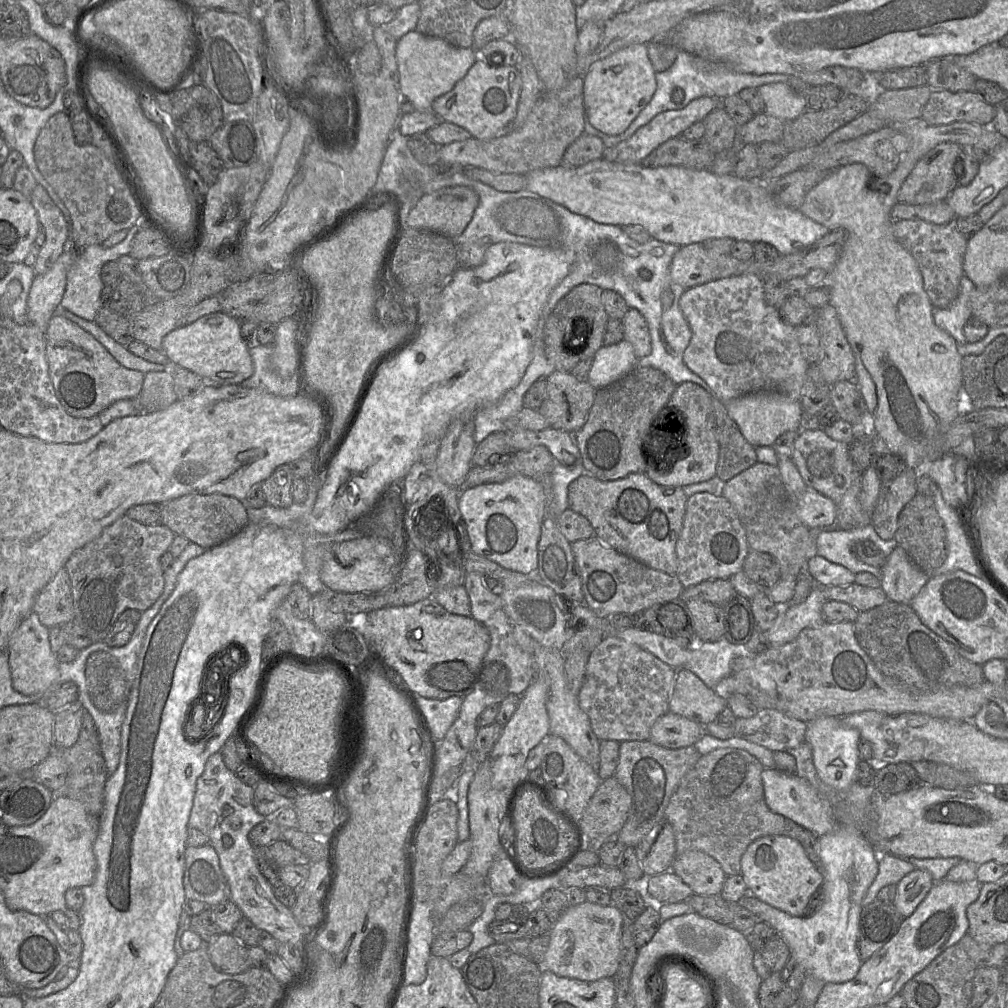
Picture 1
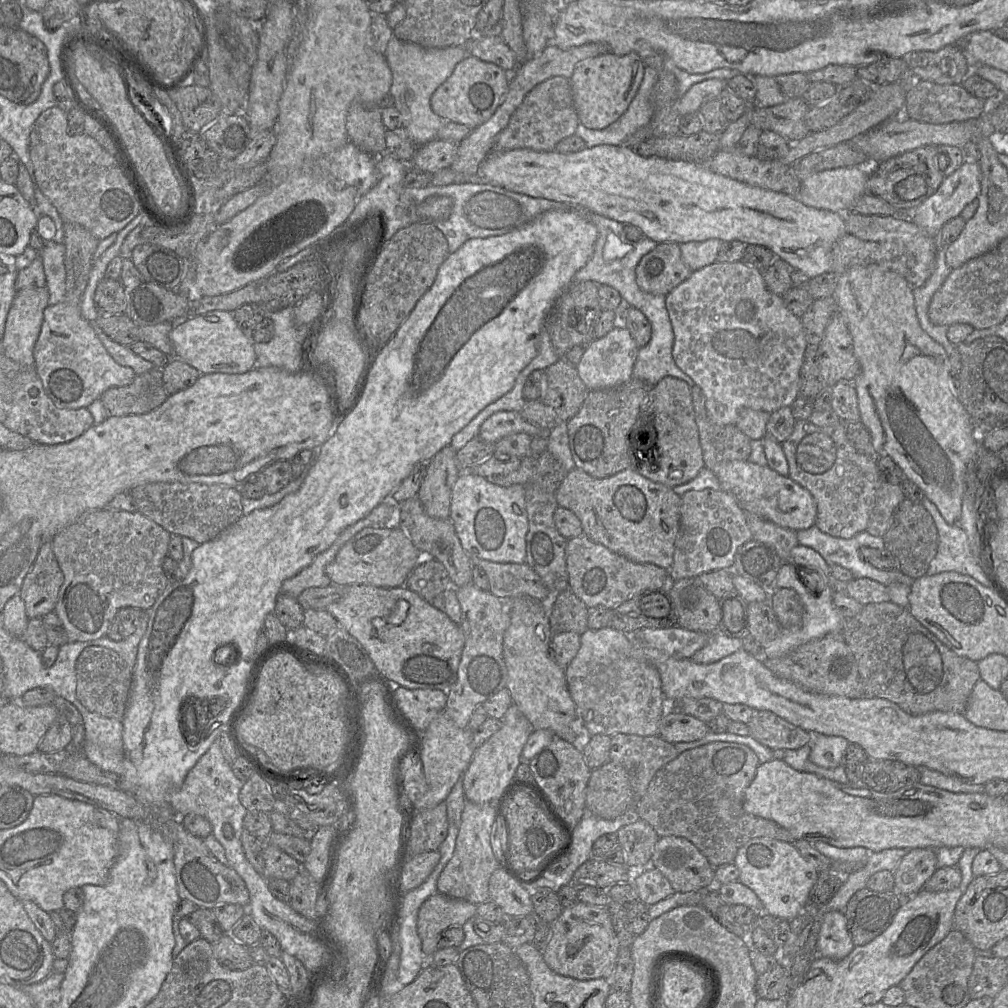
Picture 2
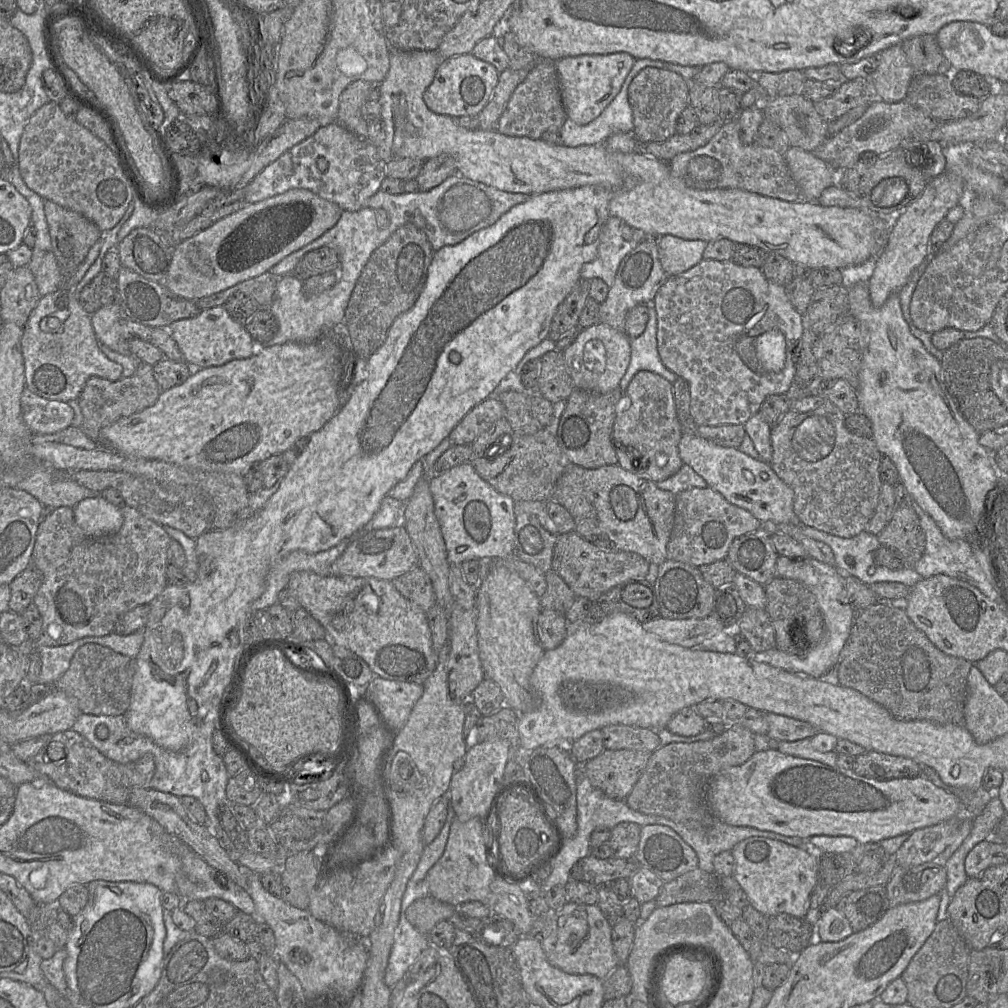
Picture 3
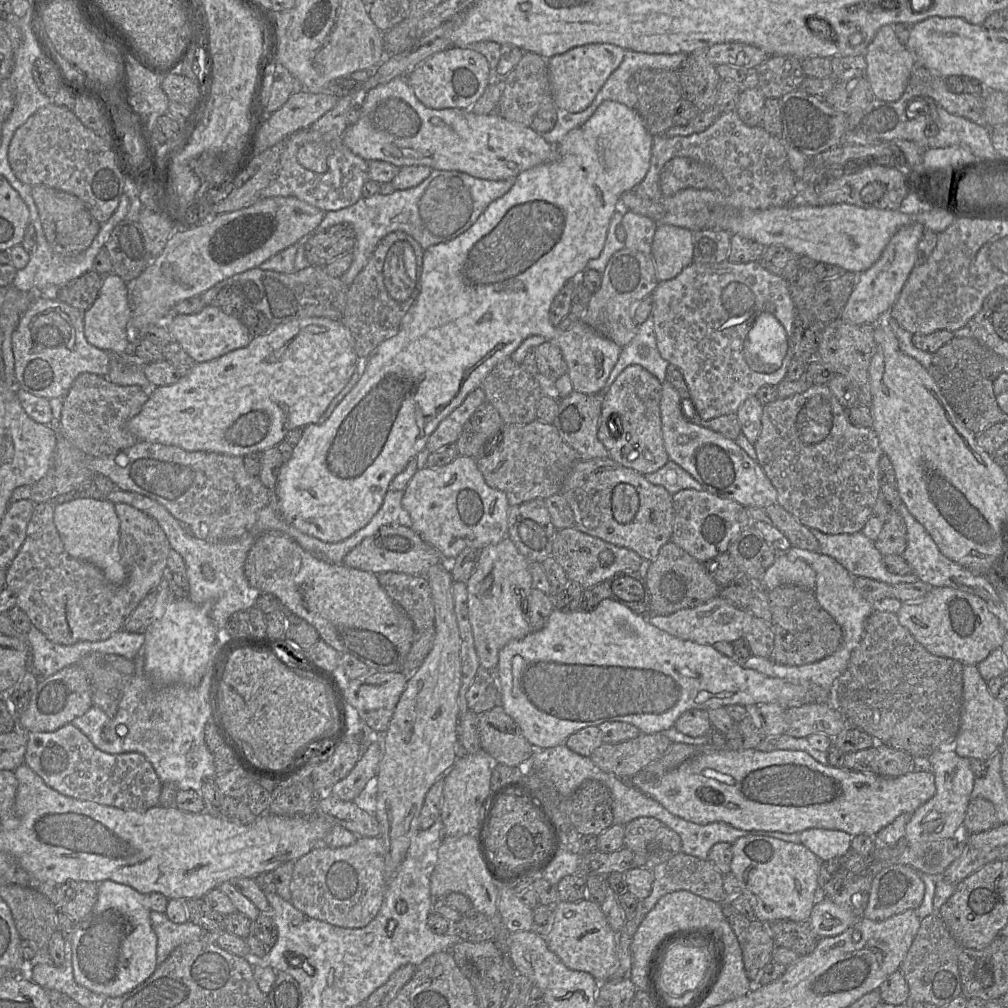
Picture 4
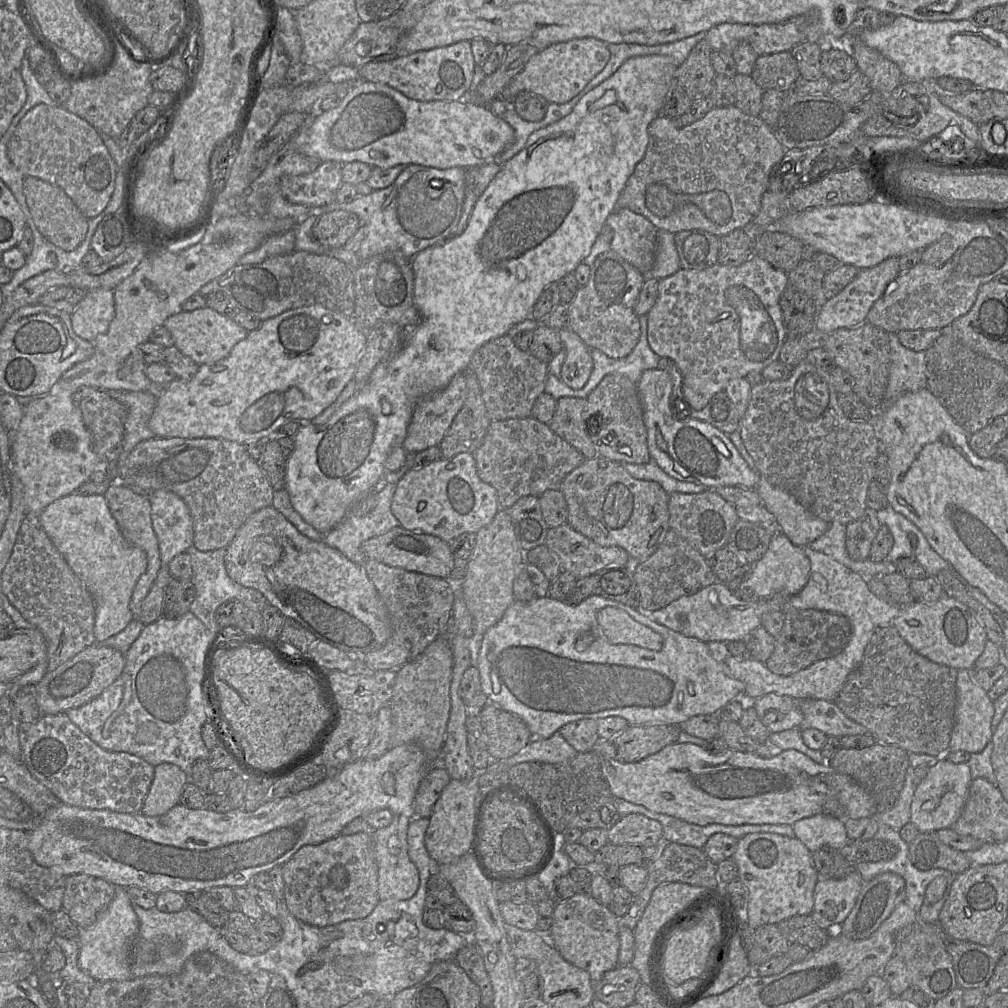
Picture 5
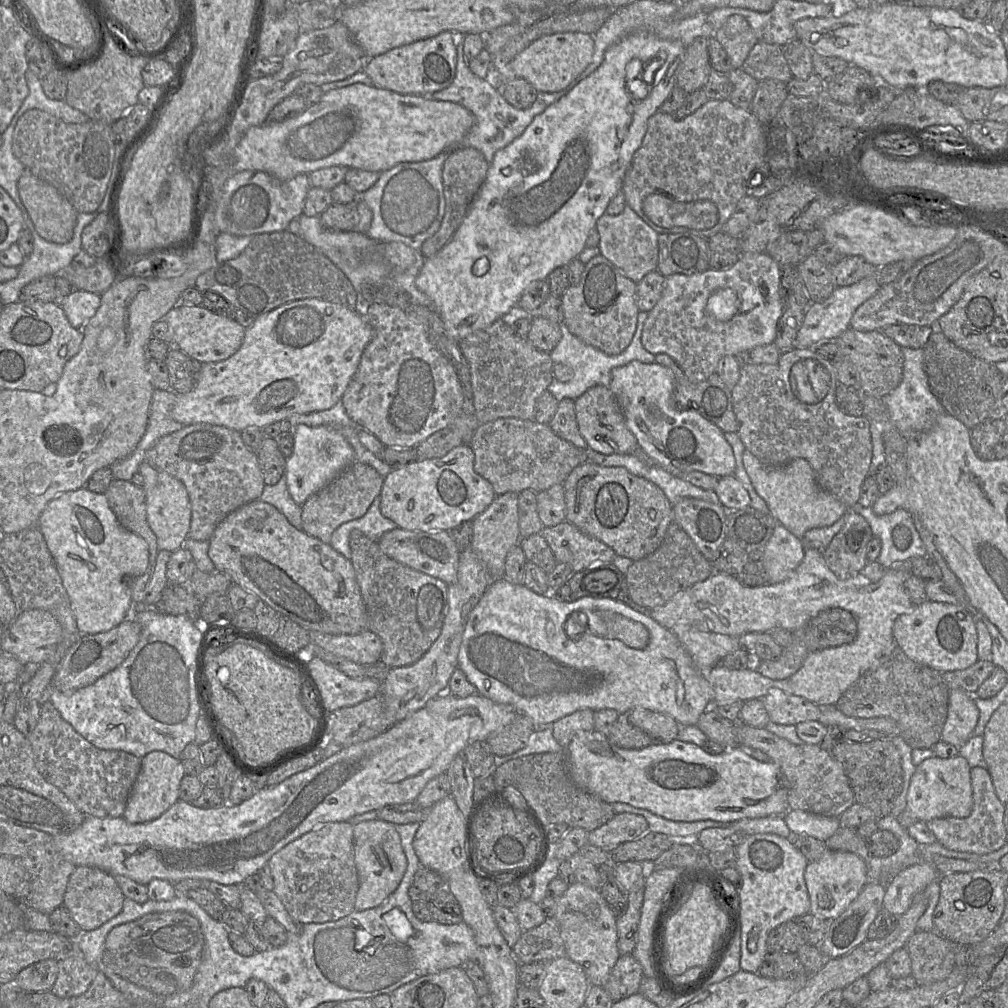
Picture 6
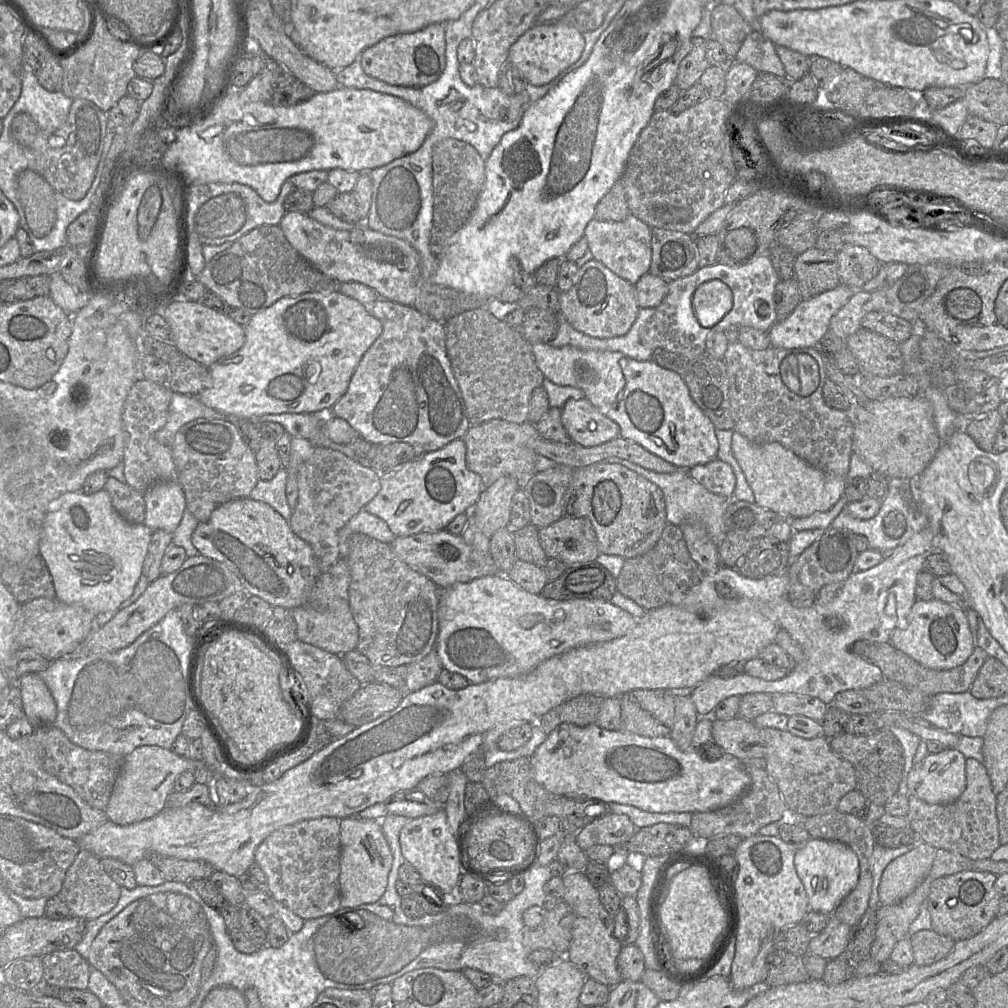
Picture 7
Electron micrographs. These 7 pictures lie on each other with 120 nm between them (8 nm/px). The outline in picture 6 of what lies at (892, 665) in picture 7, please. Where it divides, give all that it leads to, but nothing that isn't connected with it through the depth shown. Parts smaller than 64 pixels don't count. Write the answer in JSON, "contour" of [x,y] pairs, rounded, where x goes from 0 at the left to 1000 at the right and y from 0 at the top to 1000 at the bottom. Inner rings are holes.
{"contour":[[[970,655],[956,665],[936,667],[935,672],[942,685],[952,684],[966,689],[987,662],[983,656]]]}

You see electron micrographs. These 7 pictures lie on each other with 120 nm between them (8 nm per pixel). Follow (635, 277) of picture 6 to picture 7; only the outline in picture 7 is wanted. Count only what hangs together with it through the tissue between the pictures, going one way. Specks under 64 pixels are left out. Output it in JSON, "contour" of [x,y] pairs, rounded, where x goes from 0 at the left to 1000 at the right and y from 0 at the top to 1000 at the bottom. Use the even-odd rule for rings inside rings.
{"contour":[[[625,212],[615,220],[595,219],[588,216],[580,225],[579,235],[588,257],[596,260],[615,276],[629,283],[644,271],[646,262],[646,225]]]}

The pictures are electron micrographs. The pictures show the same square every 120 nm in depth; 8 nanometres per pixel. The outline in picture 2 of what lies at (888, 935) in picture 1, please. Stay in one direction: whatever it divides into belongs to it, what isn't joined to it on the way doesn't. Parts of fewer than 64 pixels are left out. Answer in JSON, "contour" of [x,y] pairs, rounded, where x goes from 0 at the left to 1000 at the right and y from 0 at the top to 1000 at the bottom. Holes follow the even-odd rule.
{"contour":[[[861,880],[850,884],[840,896],[840,922],[848,939],[872,929],[894,900],[894,891],[885,885],[869,885]]]}

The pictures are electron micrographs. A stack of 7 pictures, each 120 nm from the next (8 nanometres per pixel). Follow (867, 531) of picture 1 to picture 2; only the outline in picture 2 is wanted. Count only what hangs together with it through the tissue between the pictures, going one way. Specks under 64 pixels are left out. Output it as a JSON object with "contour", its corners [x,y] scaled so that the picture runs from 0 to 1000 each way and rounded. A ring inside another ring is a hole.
{"contour":[[[806,522],[801,525],[796,525],[790,527],[791,535],[793,540],[801,542],[812,548],[822,561],[832,561],[836,563],[843,565],[848,572],[850,573],[862,573],[864,575],[870,576],[878,581],[881,581],[885,578],[894,578],[904,582],[904,579],[907,574],[895,568],[892,564],[886,565],[872,565],[859,557],[853,552],[853,545],[855,543],[864,543],[869,545],[877,545],[877,537],[875,533],[868,533],[862,530],[861,528],[856,527],[845,534],[836,535],[824,532],[813,527],[810,522]]]}

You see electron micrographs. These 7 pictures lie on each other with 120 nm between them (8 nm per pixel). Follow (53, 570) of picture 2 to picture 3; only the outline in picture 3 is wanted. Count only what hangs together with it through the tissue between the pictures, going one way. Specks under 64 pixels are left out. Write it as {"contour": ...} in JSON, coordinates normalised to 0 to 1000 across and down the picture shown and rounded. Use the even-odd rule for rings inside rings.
{"contour":[[[30,557],[27,563],[8,580],[11,587],[9,606],[22,608],[33,597],[43,573],[42,566]]]}

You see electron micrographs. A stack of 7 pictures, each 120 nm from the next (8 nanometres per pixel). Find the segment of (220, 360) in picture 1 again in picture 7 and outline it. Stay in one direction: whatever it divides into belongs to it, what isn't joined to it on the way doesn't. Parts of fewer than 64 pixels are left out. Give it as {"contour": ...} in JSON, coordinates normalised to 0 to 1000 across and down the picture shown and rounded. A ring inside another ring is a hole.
{"contour":[[[180,292],[163,305],[161,313],[169,323],[170,339],[176,346],[205,365],[234,350],[243,340],[241,323],[225,312],[206,306],[197,299],[188,299]]]}

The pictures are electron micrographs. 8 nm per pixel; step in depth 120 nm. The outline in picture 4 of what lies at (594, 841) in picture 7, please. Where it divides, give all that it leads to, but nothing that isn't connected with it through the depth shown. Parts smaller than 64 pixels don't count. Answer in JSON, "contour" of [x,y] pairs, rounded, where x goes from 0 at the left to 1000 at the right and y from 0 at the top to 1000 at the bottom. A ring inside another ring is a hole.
{"contour":[[[635,811],[620,818],[619,840],[642,853],[642,859],[658,856],[677,845],[675,829],[651,812]]]}

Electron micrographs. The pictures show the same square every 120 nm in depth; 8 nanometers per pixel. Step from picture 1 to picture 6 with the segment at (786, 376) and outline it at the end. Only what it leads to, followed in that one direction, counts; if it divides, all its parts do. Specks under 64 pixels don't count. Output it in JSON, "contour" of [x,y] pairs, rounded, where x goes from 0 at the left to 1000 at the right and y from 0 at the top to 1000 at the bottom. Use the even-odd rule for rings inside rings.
{"contour":[[[760,250],[736,251],[733,258],[721,268],[701,267],[681,273],[660,275],[657,293],[643,310],[637,328],[637,342],[648,352],[662,351],[688,380],[699,378],[710,370],[713,358],[719,353],[730,353],[749,344],[769,339],[771,320],[778,304],[774,297],[776,264]]]}

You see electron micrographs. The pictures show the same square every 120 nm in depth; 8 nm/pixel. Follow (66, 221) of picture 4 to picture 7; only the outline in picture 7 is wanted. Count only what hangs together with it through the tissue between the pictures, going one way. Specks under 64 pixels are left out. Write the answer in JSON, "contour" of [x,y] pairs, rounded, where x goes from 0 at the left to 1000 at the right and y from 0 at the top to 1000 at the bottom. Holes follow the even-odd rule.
{"contour":[[[25,168],[17,174],[17,188],[29,226],[37,235],[46,234],[56,219],[53,187],[38,172]]]}

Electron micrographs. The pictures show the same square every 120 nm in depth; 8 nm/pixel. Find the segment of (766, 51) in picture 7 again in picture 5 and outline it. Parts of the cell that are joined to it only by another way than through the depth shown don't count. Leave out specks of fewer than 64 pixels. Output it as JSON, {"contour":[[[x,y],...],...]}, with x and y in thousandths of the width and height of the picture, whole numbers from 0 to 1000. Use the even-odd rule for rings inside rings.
{"contour":[[[782,51],[752,56],[745,76],[757,89],[783,92],[795,75],[790,60]]]}

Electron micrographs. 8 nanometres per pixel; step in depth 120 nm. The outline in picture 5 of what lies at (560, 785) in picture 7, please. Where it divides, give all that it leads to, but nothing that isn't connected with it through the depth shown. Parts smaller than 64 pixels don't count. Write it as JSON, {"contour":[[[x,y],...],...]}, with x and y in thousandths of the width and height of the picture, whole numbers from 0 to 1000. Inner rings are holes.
{"contour":[[[670,736],[659,741],[654,746],[628,757],[618,757],[606,752],[595,752],[596,765],[610,793],[618,793],[628,798],[641,801],[643,804],[661,808],[682,816],[699,819],[703,817],[737,818],[737,817],[781,817],[787,818],[792,813],[816,807],[816,799],[821,793],[830,793],[838,803],[838,813],[852,813],[869,810],[870,803],[867,793],[844,771],[825,763],[819,757],[810,757],[808,754],[790,744],[777,744],[773,748],[757,752],[747,746],[734,746],[722,743],[716,748],[705,748],[700,743],[687,738]]]}

